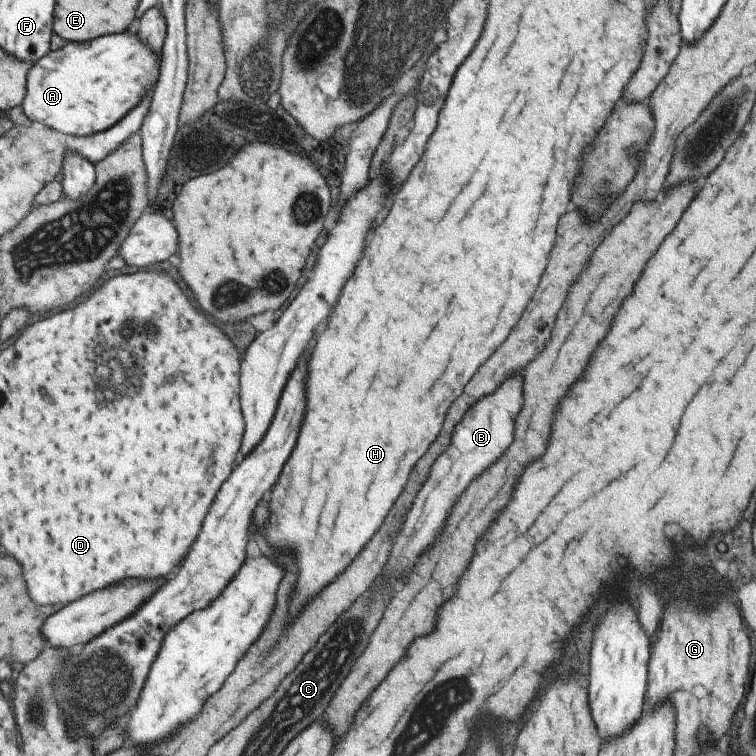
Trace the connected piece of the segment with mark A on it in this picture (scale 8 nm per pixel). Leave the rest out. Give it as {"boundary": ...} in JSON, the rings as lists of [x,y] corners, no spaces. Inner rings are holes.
{"boundary":[[[127,30],[107,34],[87,42],[66,42],[55,51],[47,51],[26,76],[25,98],[21,110],[32,124],[49,127],[67,136],[86,137],[117,124],[129,110],[133,110],[143,96],[150,98],[159,76],[161,52],[153,54],[145,44],[137,40],[137,34]]]}

